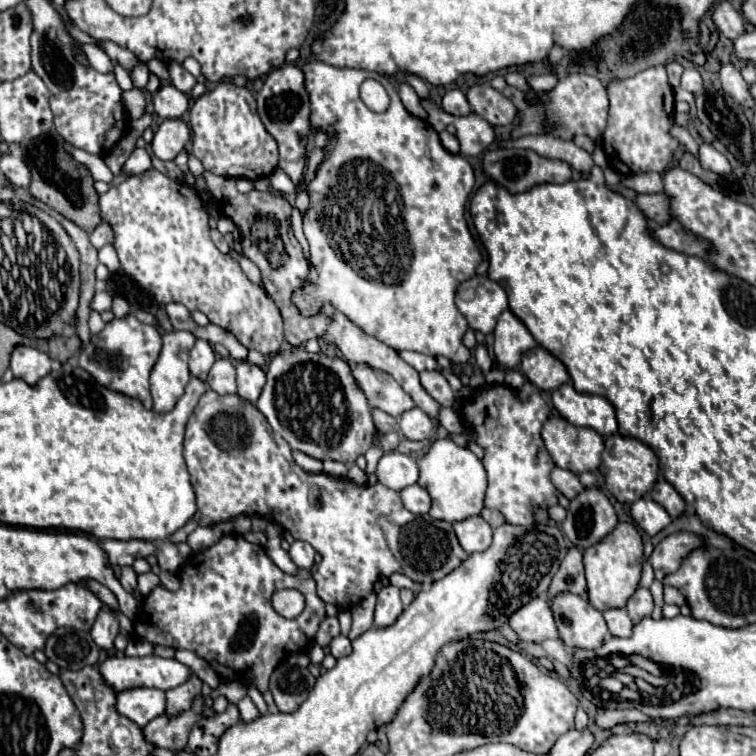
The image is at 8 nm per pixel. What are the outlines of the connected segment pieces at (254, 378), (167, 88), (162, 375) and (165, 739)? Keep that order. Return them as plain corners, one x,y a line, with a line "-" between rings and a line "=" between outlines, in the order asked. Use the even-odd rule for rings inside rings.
247,361
237,363
237,395
245,401
257,403
261,389
265,385
265,373
257,365
251,365
=
165,83
155,99
153,99
153,105
155,105
155,113
163,119
175,119
175,117
181,117
187,107
189,107
189,99
187,95
183,95
181,91
177,91
171,83
=
171,331
165,332
162,339
163,349
151,369
153,409
159,413
171,411
175,407
191,379
187,363
195,335
189,331
=
195,699
191,711
185,711
183,715
177,715
175,719
167,715
159,715
151,723
143,727
143,737
155,747
163,747
169,751
181,751
187,747
187,737
191,733
191,727
199,721
199,711
205,707
203,699

